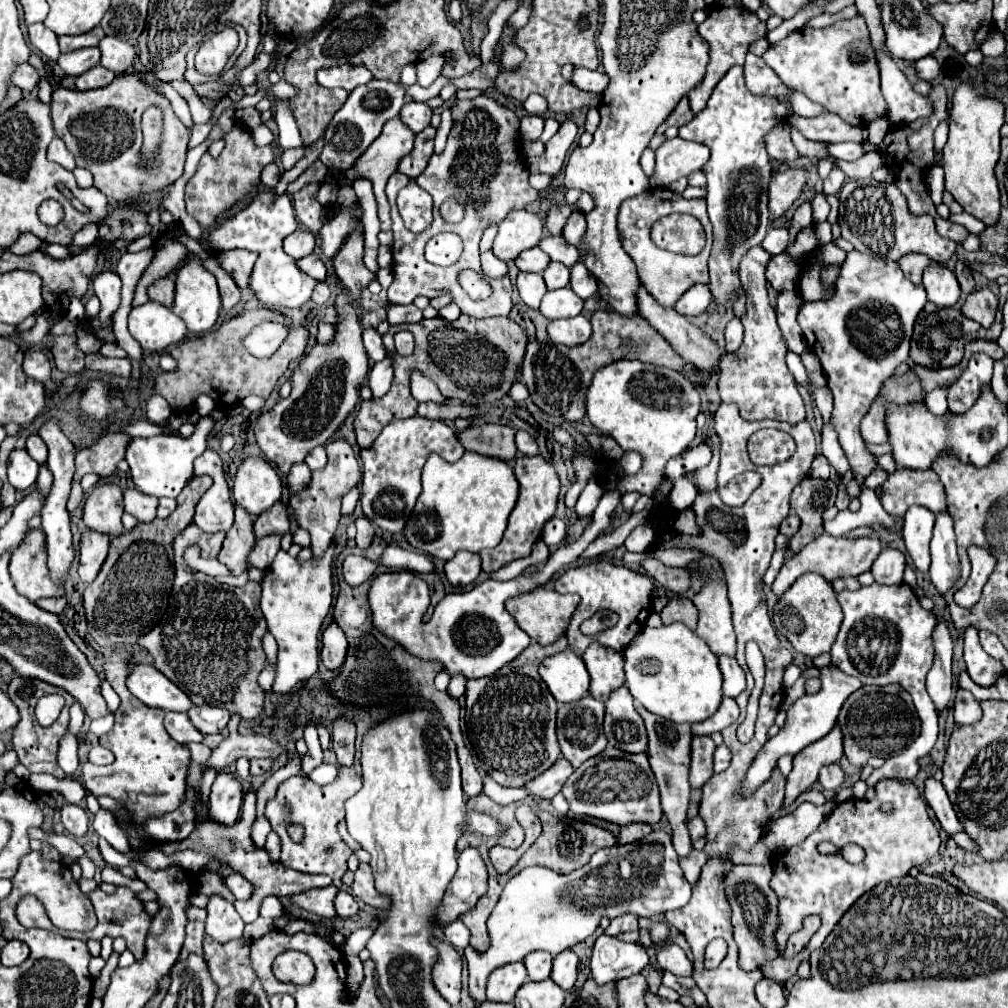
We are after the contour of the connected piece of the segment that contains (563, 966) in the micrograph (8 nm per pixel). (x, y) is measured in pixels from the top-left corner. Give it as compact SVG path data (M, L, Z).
M571 950L561 952L559 956L555 956L553 960L553 972L551 972L551 980L561 986L563 990L571 990L575 980L577 980L577 956Z

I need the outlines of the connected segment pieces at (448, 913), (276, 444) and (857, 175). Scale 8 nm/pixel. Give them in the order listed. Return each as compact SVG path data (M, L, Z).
M465 848L459 854L459 870L451 880L437 916L443 924L453 922L465 910L471 910L487 890L487 868L477 848Z
M345 292L337 294L337 312L341 322L337 326L335 340L329 346L313 346L311 354L299 362L291 376L291 396L279 400L269 412L263 412L255 424L259 448L283 474L289 474L293 464L303 462L311 448L325 444L359 402L359 386L365 382L369 364L361 342L361 326Z
M869 152L869 154L863 154L859 160L855 162L843 162L843 160L835 160L835 164L851 178L851 180L867 180L871 178L871 174L885 166L885 158L881 158L881 154L877 152Z

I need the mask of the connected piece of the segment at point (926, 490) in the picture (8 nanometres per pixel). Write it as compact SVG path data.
M909 468L897 470L897 472L889 474L889 478L879 488L881 488L881 502L883 502L885 510L889 510L889 514L903 516L905 510L913 504L925 506L931 512L945 510L945 490L937 478L937 474L933 474L933 470L909 470Z

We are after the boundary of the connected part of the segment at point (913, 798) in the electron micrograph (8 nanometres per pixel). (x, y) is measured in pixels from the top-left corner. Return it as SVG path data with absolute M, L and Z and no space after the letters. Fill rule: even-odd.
M883 780L877 786L877 796L873 800L845 800L837 804L837 808L821 822L821 826L805 838L805 842L789 848L785 854L777 854L773 860L773 878L771 888L779 898L779 928L775 930L775 944L779 956L773 962L765 962L759 966L765 978L775 982L785 982L797 974L797 966L803 960L809 960L809 954L825 942L825 938L833 932L835 924L841 916L855 904L859 896L877 886L879 882L889 882L893 878L903 878L911 868L927 864L939 850L941 838L939 830L929 818L927 802L919 794L917 786L911 780ZM883 802L893 802L895 812L883 814L879 806ZM821 840L833 842L839 850L847 844L857 844L865 850L865 860L859 864L849 864L841 852L833 856L821 856L817 852L817 844ZM805 916L819 916L821 928L811 938L805 952L797 954L793 960L783 958L785 944L789 936L803 926Z

